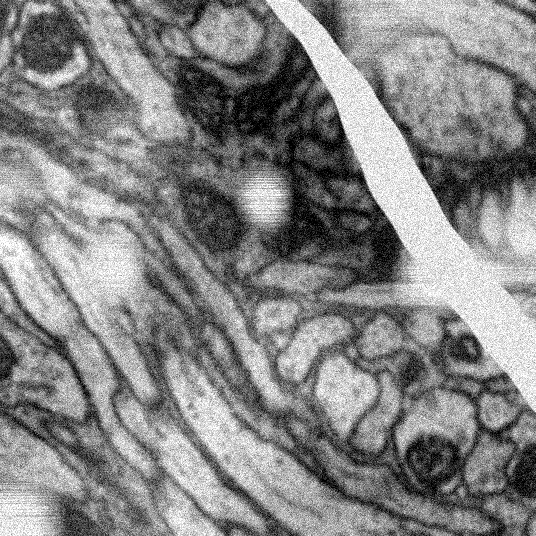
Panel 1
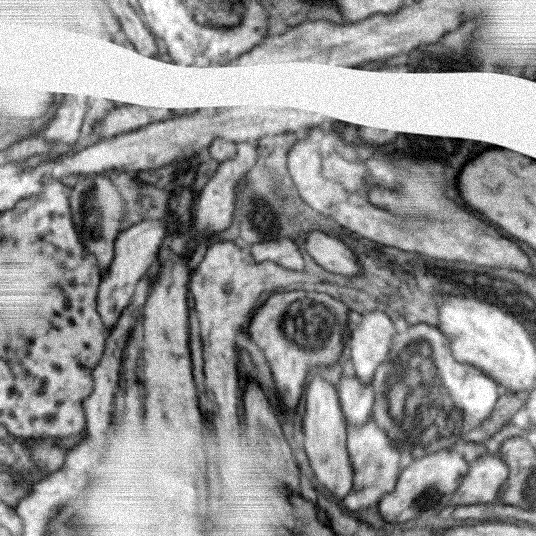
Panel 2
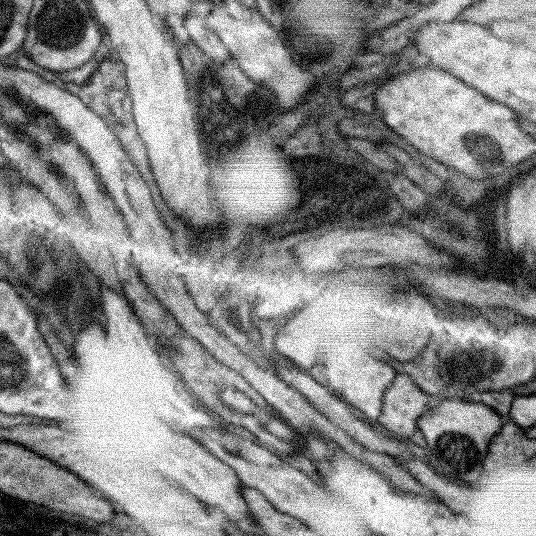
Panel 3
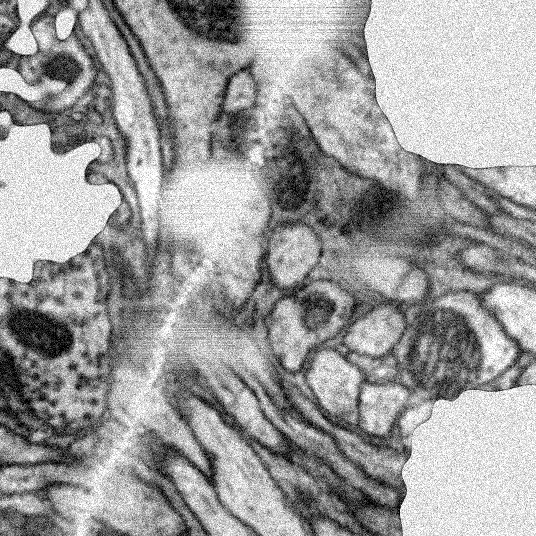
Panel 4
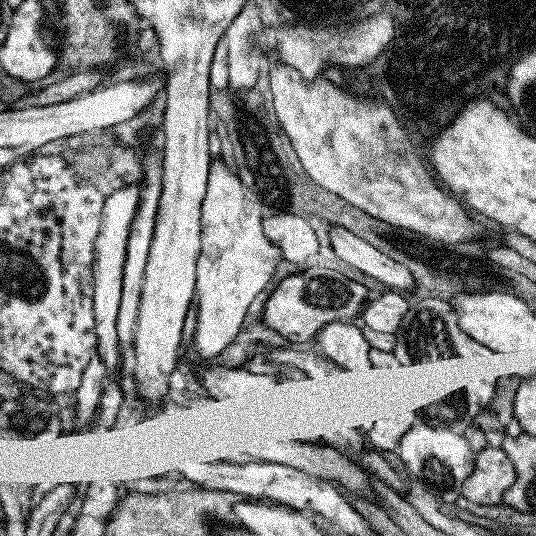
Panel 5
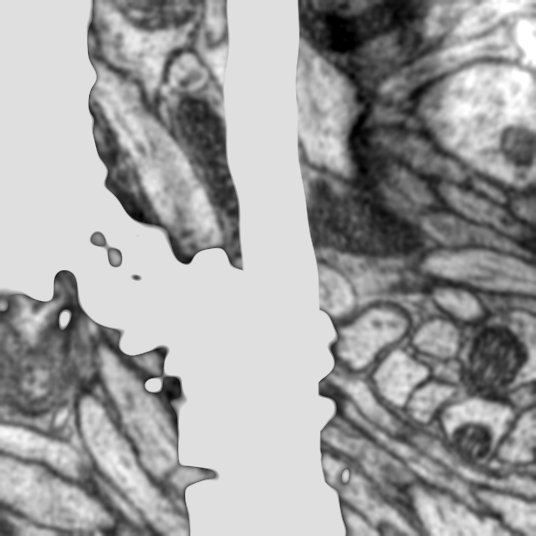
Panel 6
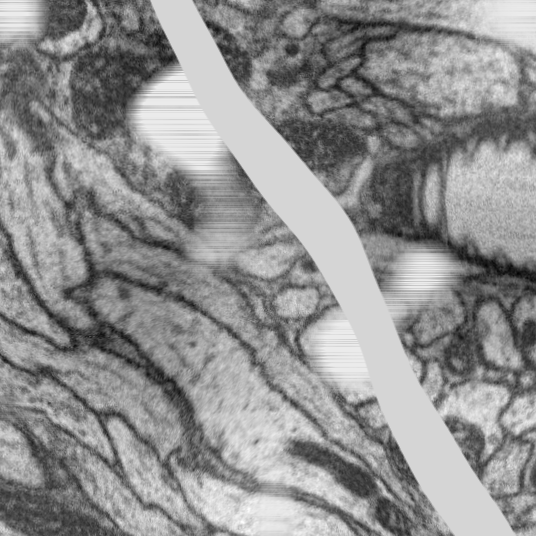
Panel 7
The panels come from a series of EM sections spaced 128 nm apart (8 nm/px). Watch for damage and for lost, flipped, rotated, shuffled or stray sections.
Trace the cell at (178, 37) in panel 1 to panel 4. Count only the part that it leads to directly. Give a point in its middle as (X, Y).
(240, 97)

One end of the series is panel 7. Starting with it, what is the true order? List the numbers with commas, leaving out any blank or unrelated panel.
7, 1, 3, 6, 4, 5, 2

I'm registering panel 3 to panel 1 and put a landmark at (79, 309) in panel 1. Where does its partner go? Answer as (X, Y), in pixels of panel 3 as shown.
(102, 323)

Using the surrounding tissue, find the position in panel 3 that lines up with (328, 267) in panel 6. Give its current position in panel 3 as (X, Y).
(280, 253)

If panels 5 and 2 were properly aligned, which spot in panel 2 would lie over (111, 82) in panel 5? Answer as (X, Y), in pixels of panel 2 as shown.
(117, 130)

